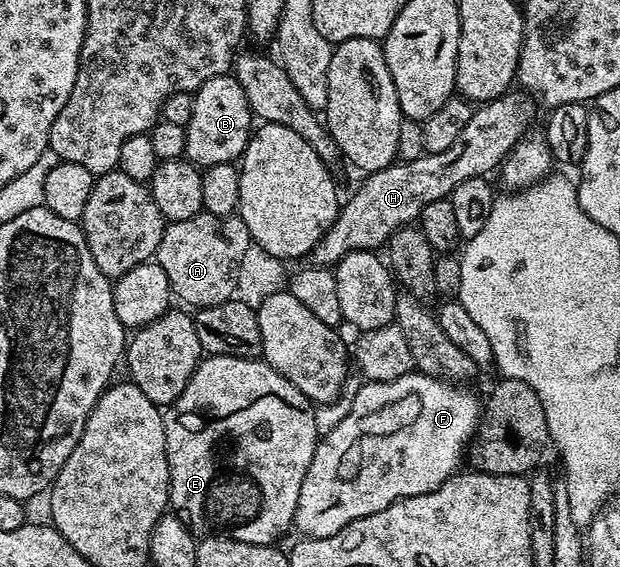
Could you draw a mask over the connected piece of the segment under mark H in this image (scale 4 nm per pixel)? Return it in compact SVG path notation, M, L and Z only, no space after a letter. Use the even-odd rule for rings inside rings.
M507 94L498 100L489 100L487 104L475 107L472 118L468 118L468 126L460 130L459 137L456 138L456 142L452 142L452 146L448 146L448 150L428 152L415 160L398 160L384 170L369 173L358 193L347 204L345 201L339 207L338 217L335 218L333 226L326 231L324 239L313 250L313 263L318 266L333 266L340 258L344 258L344 254L352 254L356 250L381 249L381 244L383 247L395 230L413 225L421 217L424 206L449 198L452 190L456 190L456 186L460 186L460 182L467 178L489 177L490 171L494 167L495 171L510 155L518 141L529 133L526 131L534 120L534 108L529 104L531 101L525 95L514 95Z

